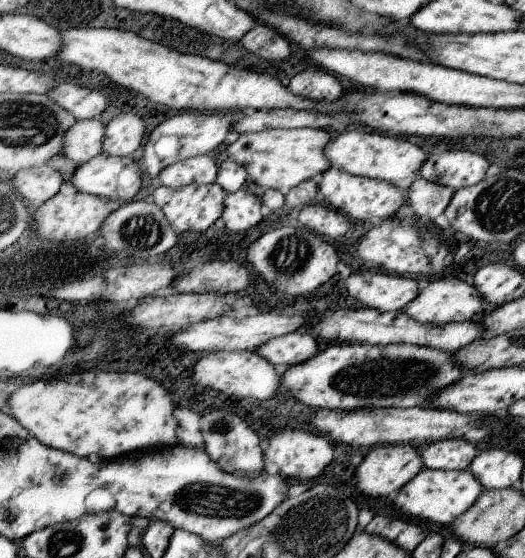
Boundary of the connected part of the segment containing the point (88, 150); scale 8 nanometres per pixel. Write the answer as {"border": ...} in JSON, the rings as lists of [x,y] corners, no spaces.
{"border":[[[100,119],[76,121],[62,137],[62,155],[76,163],[86,163],[102,153],[104,127]]]}

